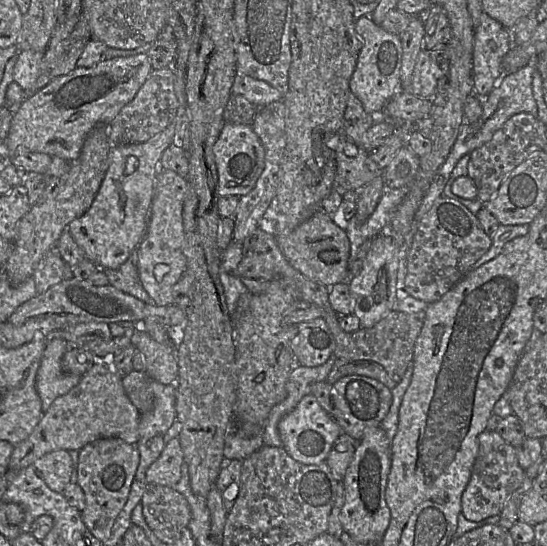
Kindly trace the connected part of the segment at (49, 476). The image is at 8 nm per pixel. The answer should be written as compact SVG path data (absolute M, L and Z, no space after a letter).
M56 450L37 459L33 465L37 475L54 492L63 493L70 483L72 461L68 451Z

